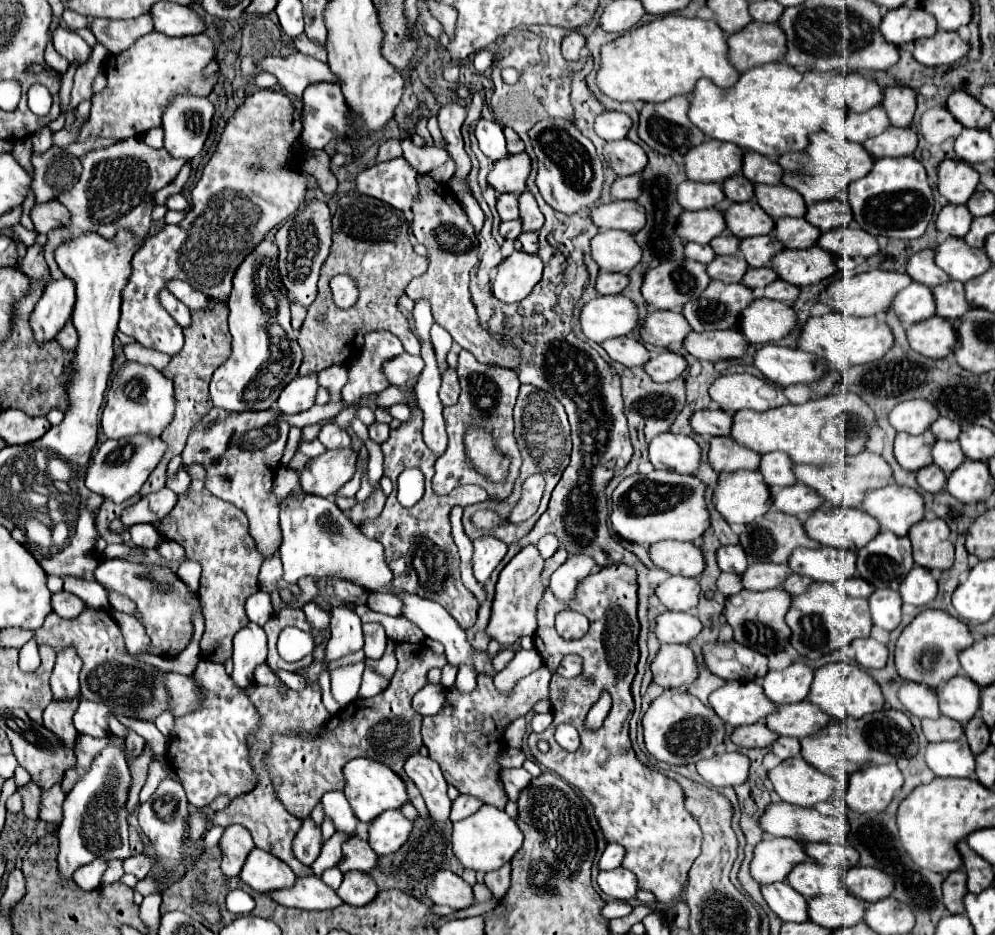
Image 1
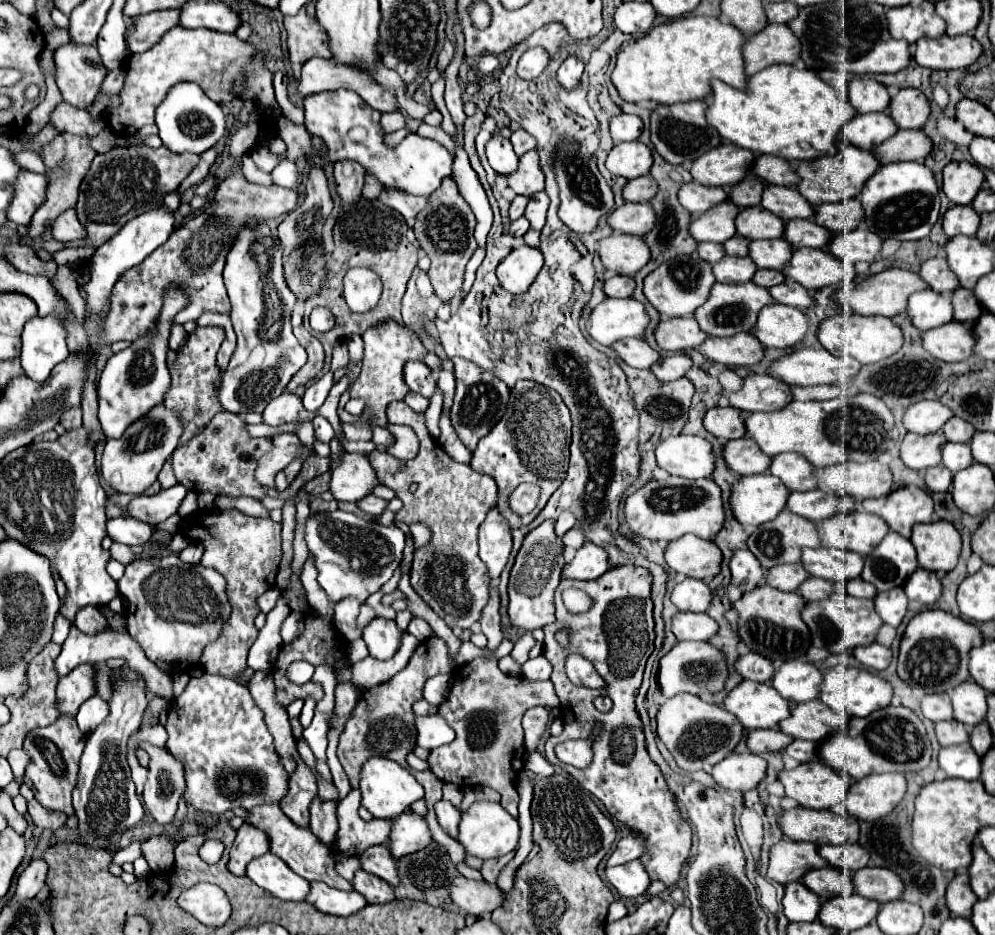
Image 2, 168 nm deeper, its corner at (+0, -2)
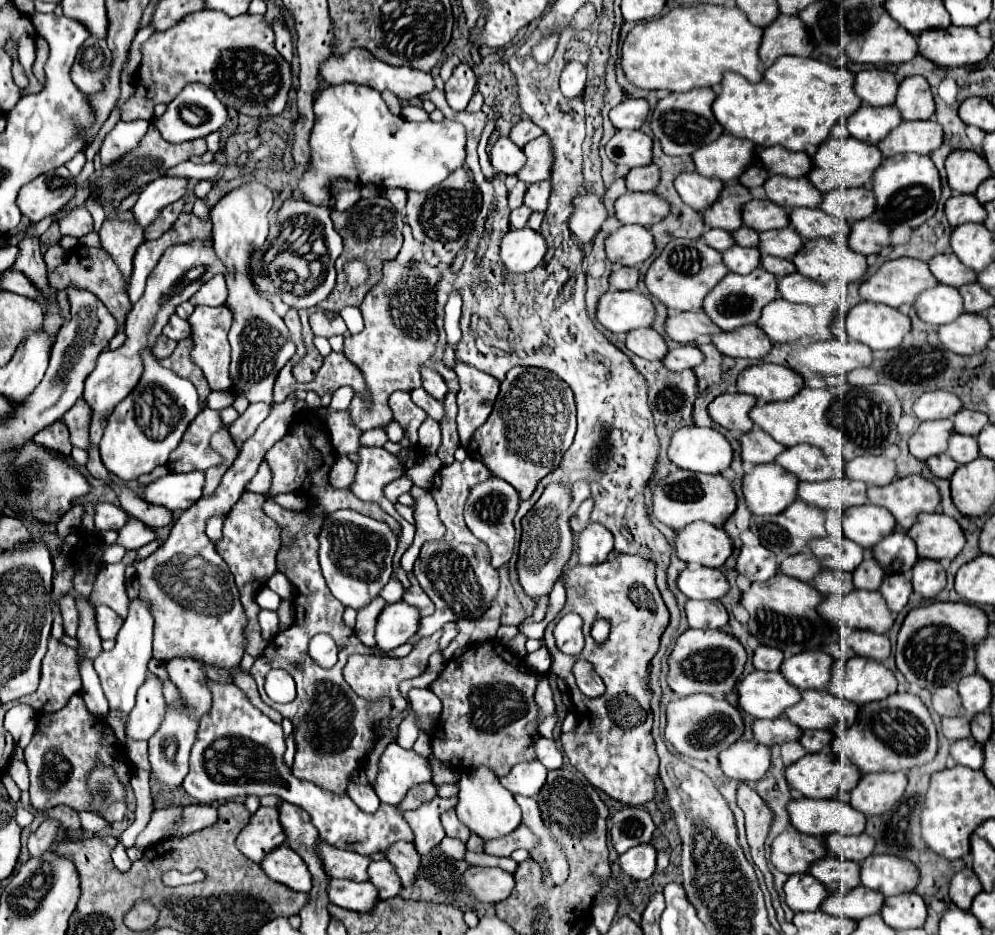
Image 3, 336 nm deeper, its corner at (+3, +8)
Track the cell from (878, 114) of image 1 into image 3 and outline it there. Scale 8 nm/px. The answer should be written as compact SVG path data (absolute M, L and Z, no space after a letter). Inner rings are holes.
M862 104L850 118L848 118L848 130L856 140L878 144L888 132L892 132L896 126L900 126L900 110L896 106L884 106L874 108L870 104Z

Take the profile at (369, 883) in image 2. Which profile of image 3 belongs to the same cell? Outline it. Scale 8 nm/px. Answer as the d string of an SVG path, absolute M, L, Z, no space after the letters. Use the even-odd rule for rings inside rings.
M388 860L382 862L372 862L368 866L368 874L370 874L370 882L380 890L380 898L392 898L398 896L402 890L402 882L394 870L394 866Z

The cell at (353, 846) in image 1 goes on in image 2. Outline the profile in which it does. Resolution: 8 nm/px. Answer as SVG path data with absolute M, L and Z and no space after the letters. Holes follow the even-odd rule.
M371 846L363 854L359 854L357 858L359 858L363 870L383 878L391 886L397 886L397 882L399 882L397 868L395 868L395 862L393 862L387 846Z

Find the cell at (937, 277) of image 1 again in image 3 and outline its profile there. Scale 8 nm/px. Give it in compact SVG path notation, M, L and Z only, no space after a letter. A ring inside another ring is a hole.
M938 254L928 266L940 284L960 288L968 282L976 282L976 272L968 270L968 266L964 266L954 254Z

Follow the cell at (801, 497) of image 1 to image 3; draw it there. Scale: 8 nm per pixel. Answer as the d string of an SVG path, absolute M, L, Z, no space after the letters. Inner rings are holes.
M832 478L824 482L800 482L798 498L822 510L846 510L866 504L866 484L850 478Z

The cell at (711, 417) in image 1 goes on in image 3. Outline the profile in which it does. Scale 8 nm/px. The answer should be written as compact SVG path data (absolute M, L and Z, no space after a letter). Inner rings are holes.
M720 394L714 402L710 402L708 412L710 418L724 426L726 430L736 430L736 432L750 432L752 430L752 420L748 412L758 404L758 398L750 394Z

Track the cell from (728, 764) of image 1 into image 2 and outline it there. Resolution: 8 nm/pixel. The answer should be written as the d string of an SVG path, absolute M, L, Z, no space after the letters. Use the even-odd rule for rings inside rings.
M753 752L729 754L725 760L713 766L713 780L727 790L753 790L765 776L765 760Z

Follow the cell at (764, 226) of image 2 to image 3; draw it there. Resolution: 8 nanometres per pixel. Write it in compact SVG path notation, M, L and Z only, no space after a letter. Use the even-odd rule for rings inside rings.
M750 200L742 210L742 218L744 218L744 226L756 232L780 230L790 224L788 212L768 200Z

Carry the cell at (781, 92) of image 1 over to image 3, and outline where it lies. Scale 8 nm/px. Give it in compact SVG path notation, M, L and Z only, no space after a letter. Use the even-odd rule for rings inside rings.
M780 56L766 72L758 84L748 82L740 74L728 72L722 80L722 92L712 104L712 112L716 120L724 126L726 132L748 138L758 146L784 146L788 150L808 150L810 146L820 146L828 140L832 126L840 120L850 118L862 100L854 92L854 74L850 70L838 68L828 62L820 62L816 58L802 58L802 56Z

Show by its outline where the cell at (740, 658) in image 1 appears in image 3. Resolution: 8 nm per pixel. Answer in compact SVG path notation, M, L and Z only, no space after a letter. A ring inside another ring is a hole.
M758 646L754 650L754 668L756 670L766 670L766 672L776 672L780 670L782 666L782 652L776 650L776 648L770 648L770 646Z

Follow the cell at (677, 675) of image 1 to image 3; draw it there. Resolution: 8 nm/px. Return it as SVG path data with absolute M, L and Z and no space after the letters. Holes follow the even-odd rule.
M688 628L678 640L668 658L668 684L678 696L704 692L716 698L726 698L740 680L746 664L746 650L732 634L724 630L694 630Z

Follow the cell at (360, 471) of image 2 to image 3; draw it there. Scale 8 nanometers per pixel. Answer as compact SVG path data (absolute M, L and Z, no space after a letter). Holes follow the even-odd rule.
M360 448L358 454L362 460L356 468L356 482L350 490L360 500L380 504L380 508L386 510L392 518L400 516L394 504L384 498L384 486L406 472L404 464L396 462L396 456L384 448Z

